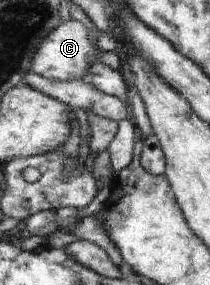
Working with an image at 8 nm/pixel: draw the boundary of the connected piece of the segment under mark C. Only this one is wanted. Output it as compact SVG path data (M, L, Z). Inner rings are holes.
M75 20L66 21L58 25L54 31L50 31L46 37L42 37L42 43L38 45L38 49L34 49L30 72L54 81L66 82L86 77L94 61L102 61L111 70L122 71L122 63L116 52L98 50L99 47L90 41L88 27Z

